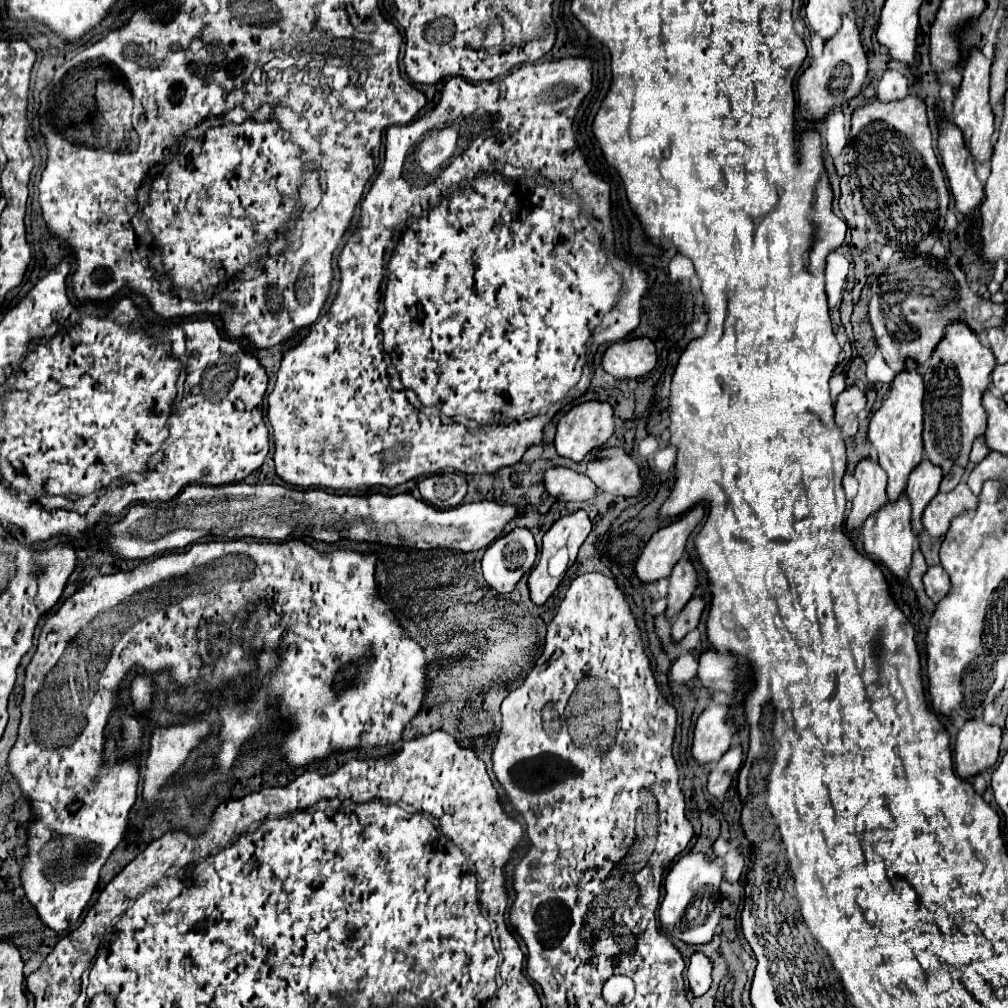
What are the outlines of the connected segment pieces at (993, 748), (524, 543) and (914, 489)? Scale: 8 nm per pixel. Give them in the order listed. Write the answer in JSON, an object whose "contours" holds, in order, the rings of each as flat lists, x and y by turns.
{"contours":[[[968,719,954,743,954,763,960,777,972,777,998,759,1002,729,982,719]],[[516,527,514,531,510,531,504,537,498,537,484,553,482,557,482,575,486,579,486,583,498,591,498,593,512,593,520,581,520,577,530,571,530,567,534,565,536,559,536,543,534,537,528,529,524,527]],[[924,457,920,467,916,467,916,471,912,471,912,475,908,477,908,487,906,487,906,495,912,503,912,529,914,533,922,531,922,511,928,505,928,501,938,493,938,485,942,481,940,475,940,467,932,467,932,463,928,463,928,459]]]}

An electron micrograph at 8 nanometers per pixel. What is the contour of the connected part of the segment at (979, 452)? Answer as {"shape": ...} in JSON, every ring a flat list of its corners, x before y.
{"shape":[[976,439,976,443,972,445,972,453,970,453,970,463,968,463,968,471,972,469,972,467,976,467,988,453,990,453,992,449,984,443,984,439]]}

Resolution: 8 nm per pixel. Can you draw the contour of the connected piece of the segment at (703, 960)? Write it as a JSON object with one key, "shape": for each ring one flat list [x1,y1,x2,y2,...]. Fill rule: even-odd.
{"shape":[[694,953,690,957,690,963,688,963,688,969,686,969,686,975,688,975,688,985,690,985,690,991,698,997,698,995,704,995,708,989,710,989,710,971,712,971,712,963,706,955,702,953]]}

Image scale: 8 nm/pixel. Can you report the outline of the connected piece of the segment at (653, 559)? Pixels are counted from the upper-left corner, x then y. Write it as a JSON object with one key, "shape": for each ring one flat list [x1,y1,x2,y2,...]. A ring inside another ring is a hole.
{"shape":[[698,505,678,521,658,529,650,541,644,545,634,571,642,583,654,583,666,579,672,573,672,567,684,553,684,545,694,531,694,527,702,521,704,509]]}

